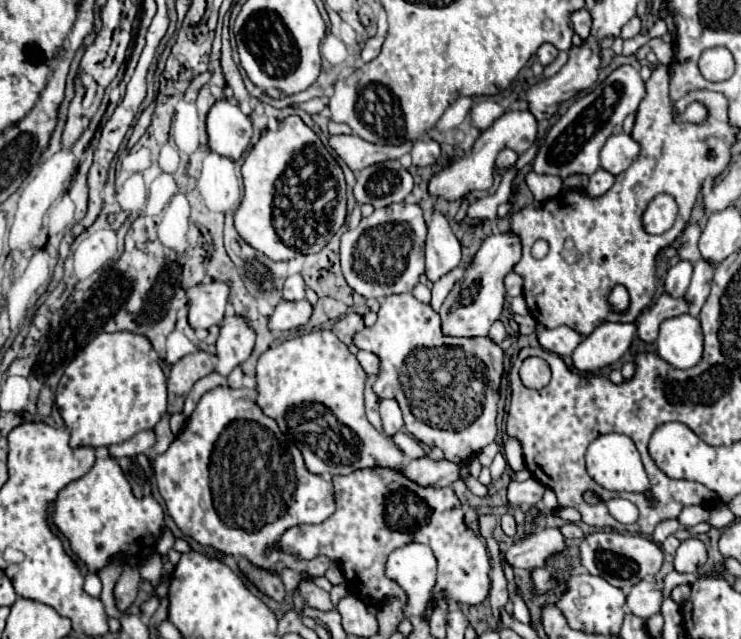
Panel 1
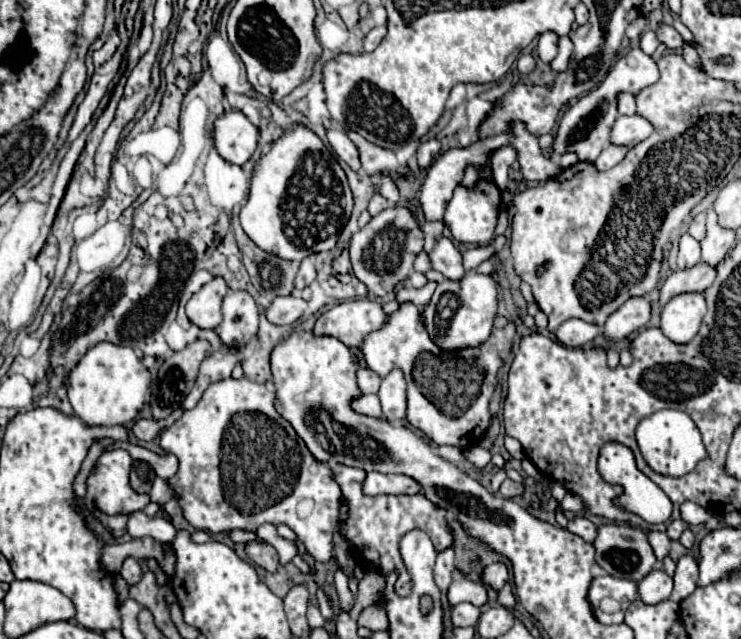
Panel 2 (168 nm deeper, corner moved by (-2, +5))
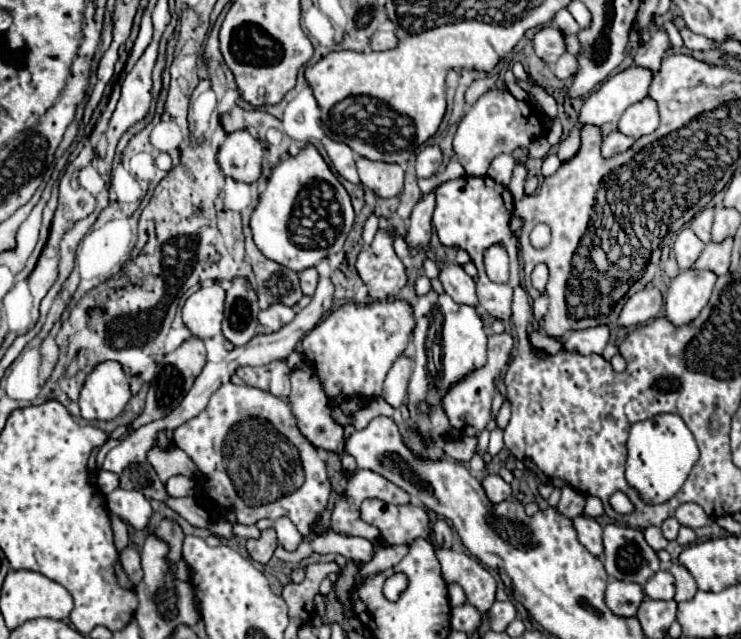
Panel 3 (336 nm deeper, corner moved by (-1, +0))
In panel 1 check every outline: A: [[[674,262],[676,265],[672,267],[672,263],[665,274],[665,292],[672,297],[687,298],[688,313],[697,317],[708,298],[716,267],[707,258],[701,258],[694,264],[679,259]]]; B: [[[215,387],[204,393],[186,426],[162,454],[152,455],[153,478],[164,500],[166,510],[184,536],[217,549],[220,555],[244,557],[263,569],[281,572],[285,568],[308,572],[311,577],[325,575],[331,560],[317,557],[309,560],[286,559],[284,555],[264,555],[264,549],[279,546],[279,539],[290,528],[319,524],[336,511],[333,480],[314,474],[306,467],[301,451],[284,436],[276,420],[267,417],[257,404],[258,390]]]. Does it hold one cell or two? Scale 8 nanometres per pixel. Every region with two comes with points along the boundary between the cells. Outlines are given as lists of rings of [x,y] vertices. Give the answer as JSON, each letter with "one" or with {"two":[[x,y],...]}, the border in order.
{"A":{"two":[[693,264],[690,282],[683,295]]},"B":"one"}

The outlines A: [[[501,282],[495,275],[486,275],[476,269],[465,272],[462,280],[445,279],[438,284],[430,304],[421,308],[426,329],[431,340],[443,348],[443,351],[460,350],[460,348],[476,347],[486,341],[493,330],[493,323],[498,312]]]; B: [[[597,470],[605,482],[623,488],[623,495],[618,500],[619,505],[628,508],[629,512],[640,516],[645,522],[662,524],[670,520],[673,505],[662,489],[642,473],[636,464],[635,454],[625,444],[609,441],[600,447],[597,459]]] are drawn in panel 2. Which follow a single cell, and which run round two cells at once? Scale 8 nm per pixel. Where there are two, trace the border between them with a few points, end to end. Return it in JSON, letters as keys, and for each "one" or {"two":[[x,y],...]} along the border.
{"A":"one","B":"one"}

